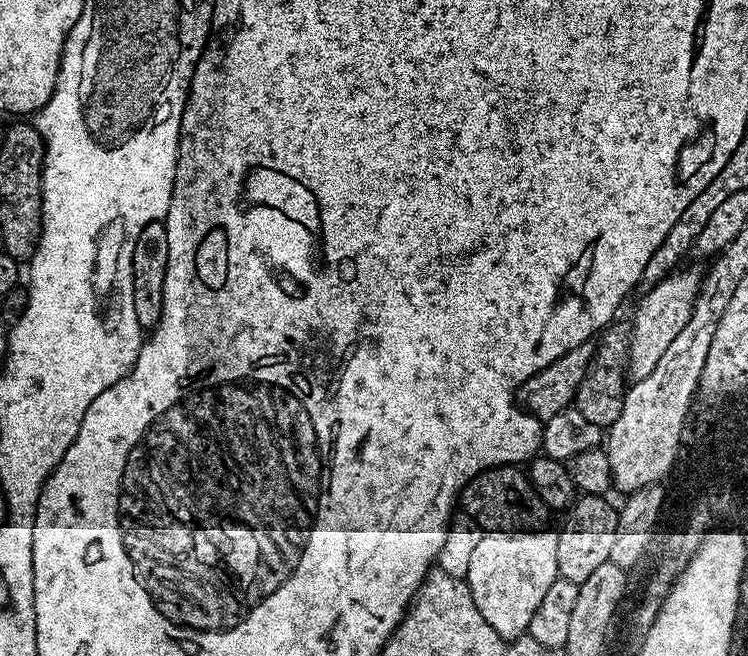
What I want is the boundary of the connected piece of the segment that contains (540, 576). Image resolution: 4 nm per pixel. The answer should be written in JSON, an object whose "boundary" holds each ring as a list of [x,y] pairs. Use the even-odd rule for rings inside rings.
{"boundary":[[[488,530],[481,535],[478,546],[470,558],[470,570],[467,574],[468,589],[478,606],[478,614],[494,626],[494,630],[503,640],[519,640],[527,633],[530,618],[534,618],[538,605],[546,595],[546,590],[554,586],[560,571],[558,570],[558,538],[556,532],[545,530],[517,530],[511,534]]]}

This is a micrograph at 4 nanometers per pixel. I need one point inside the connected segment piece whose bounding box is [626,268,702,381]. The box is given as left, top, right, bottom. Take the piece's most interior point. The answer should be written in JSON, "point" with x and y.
{"point":[666,307]}

